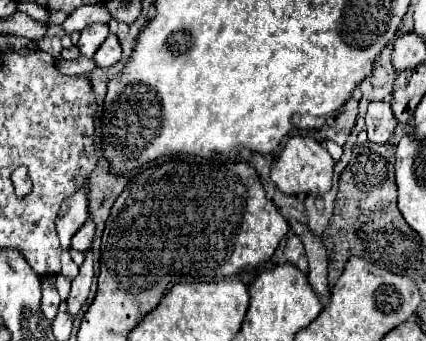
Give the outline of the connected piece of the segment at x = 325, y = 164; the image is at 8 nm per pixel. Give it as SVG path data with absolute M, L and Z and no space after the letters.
M295 135L295 137L289 137L283 151L279 153L279 157L271 169L271 181L277 185L277 189L281 193L289 193L289 195L325 193L331 189L333 165L335 165L335 161L331 159L327 149L319 141L315 141L311 137Z

